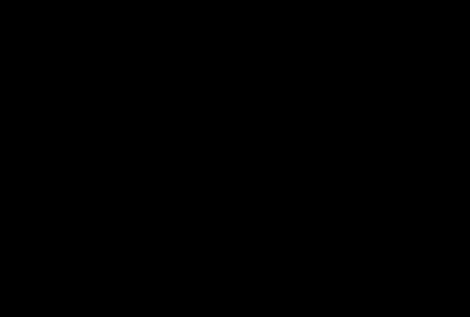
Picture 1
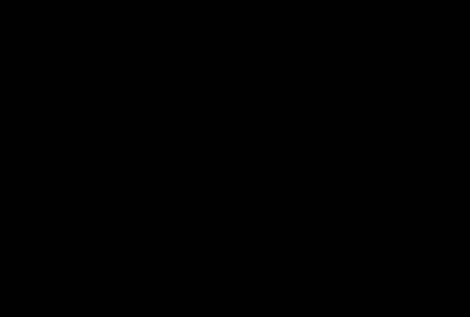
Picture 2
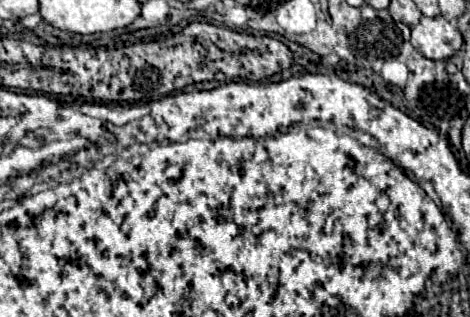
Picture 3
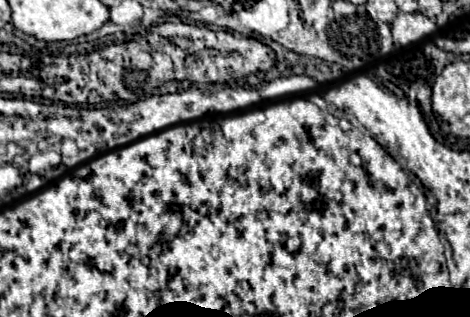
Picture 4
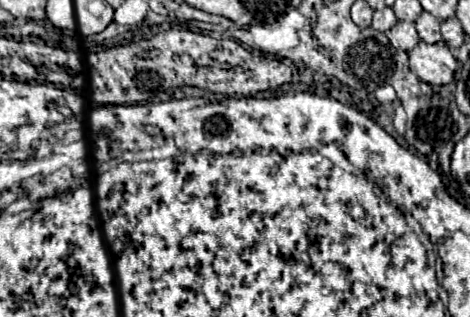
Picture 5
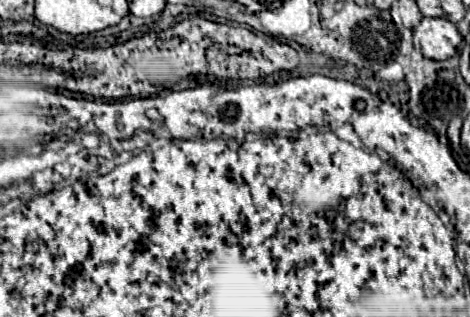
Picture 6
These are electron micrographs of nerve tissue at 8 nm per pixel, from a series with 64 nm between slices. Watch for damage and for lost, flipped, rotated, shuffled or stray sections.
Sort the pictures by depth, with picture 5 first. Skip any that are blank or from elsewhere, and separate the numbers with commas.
5, 6, 4, 3

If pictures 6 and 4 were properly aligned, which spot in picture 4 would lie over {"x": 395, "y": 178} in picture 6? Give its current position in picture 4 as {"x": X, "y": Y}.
{"x": 367, "y": 146}

